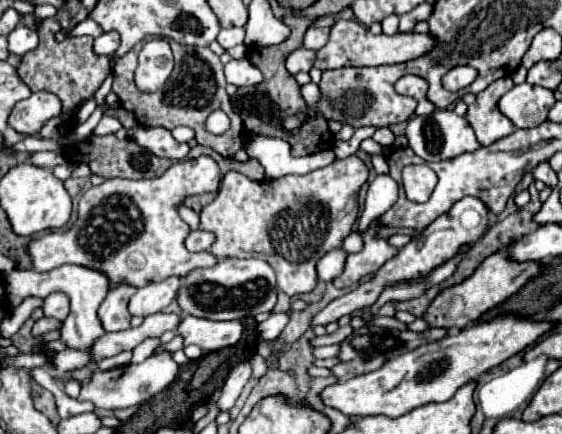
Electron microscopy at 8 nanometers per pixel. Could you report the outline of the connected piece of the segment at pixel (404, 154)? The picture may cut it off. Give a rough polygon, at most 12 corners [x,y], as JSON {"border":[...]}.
{"border":[[400,148],[388,156],[390,176],[402,186],[402,168],[422,164],[410,148]]}

